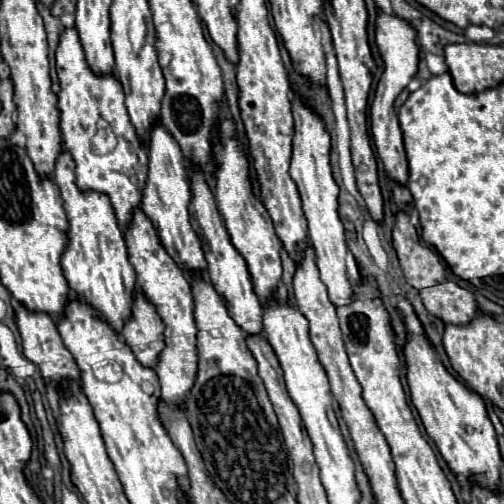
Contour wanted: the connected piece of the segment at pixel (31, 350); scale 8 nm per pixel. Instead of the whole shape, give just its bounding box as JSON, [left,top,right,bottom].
[15,304,79,384]

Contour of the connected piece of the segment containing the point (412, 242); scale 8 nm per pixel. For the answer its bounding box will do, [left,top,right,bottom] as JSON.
[393,212,445,290]

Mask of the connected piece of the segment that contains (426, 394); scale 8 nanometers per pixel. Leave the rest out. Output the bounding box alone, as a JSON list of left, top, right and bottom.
[405,336,503,494]

